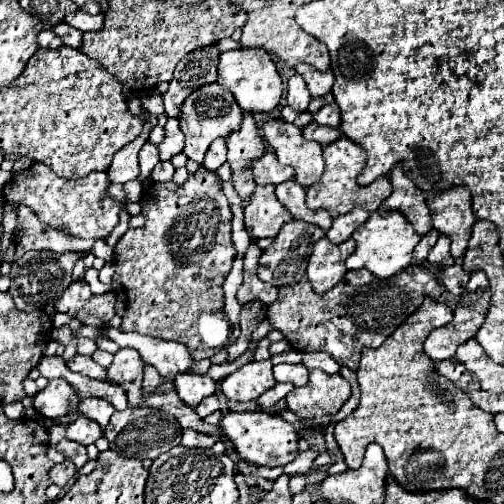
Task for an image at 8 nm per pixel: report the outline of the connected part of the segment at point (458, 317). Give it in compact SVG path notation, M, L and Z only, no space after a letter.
M481 272L481 294L475 290L465 290L457 308L453 310L453 320L425 338L425 354L431 360L449 360L455 350L465 340L473 338L479 330L485 312L489 308L489 282L485 272Z

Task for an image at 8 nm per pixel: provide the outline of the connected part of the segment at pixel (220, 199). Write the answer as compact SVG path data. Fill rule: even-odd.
M203 166L183 186L173 182L153 182L149 190L145 188L141 198L143 214L147 222L143 228L127 230L115 246L113 280L123 284L127 294L127 310L123 314L121 330L135 330L139 334L149 334L163 340L175 340L189 348L195 360L211 358L221 350L233 332L231 322L223 310L223 280L227 278L235 246L231 242L231 208L221 188L221 178Z

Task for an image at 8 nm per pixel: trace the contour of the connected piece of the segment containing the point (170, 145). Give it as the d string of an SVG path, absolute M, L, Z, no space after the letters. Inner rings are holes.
M167 118L165 140L157 146L161 160L171 160L171 156L183 152L183 142L185 142L185 138L183 138L183 132L179 130L177 118Z

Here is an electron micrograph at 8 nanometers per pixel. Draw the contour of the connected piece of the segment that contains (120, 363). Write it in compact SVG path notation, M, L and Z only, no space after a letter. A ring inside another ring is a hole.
M121 348L115 354L113 364L107 370L107 378L119 384L129 398L131 408L141 404L141 382L143 382L143 360L137 350Z

